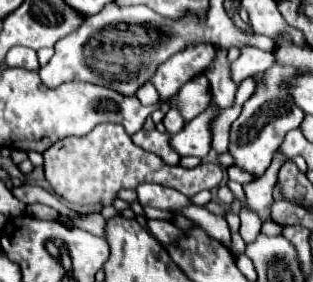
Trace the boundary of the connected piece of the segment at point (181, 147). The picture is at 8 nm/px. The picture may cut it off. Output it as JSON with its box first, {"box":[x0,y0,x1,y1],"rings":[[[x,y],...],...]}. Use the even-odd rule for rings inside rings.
{"box":[171,106,219,158],"rings":[[[211,106],[197,118],[185,124],[181,134],[175,134],[171,138],[171,146],[181,154],[181,156],[199,156],[205,158],[211,150],[211,122],[217,116],[219,108]]]}

